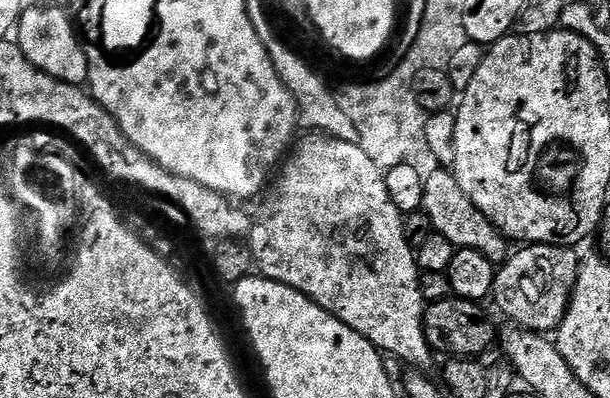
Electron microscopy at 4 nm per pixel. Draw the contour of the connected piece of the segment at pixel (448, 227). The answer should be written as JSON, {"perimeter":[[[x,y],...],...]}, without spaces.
{"perimeter":[[[434,169],[431,175],[427,174],[424,179],[424,197],[422,198],[422,211],[429,217],[430,226],[435,232],[448,241],[452,241],[455,248],[467,247],[478,251],[489,262],[498,265],[507,258],[508,240],[476,205],[460,189],[460,185],[454,180],[453,174],[446,169]]]}

